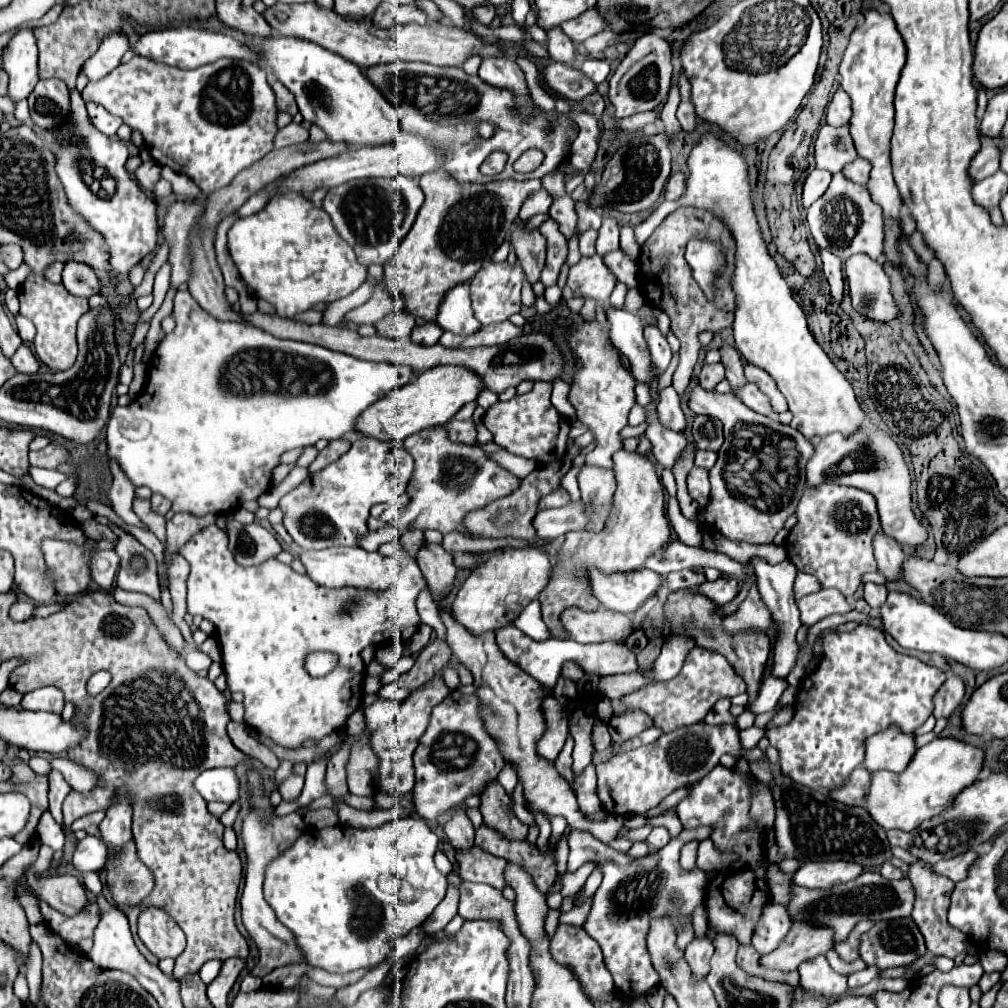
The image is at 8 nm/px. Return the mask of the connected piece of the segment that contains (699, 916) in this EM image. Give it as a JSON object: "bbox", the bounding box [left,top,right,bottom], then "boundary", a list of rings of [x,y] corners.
{"bbox":[692,905,707,938],"boundary":[[[704,905],[698,906],[693,913],[692,925],[697,938],[707,937],[707,918]]]}

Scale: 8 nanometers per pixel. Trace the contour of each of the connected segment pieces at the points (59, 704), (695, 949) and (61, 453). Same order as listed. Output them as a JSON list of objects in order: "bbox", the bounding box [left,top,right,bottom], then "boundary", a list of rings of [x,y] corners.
[{"bbox":[21,688,63,712],"boundary":[[[39,688],[33,692],[27,692],[21,700],[23,710],[45,710],[45,712],[57,712],[63,710],[63,692],[59,688]]]},{"bbox":[685,938,713,980],"boundary":[[[705,938],[705,940],[693,940],[687,950],[685,950],[685,960],[691,966],[691,974],[695,980],[707,978],[711,966],[709,960],[713,956],[713,944]]]},{"bbox":[29,444,67,468],"boundary":[[[49,444],[47,448],[39,452],[29,452],[29,464],[39,466],[39,468],[57,468],[67,460],[67,452],[61,446]]]}]

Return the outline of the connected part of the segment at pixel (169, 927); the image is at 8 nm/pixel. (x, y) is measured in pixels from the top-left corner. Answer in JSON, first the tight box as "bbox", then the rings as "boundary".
{"bbox":[137,906,186,960],"boundary":[[[149,906],[139,914],[137,920],[139,938],[143,944],[161,960],[176,959],[186,947],[186,936],[177,922],[169,918],[163,908]]]}

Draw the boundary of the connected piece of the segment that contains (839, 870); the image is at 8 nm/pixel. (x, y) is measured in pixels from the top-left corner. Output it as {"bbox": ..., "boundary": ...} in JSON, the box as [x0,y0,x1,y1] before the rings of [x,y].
{"bbox":[793,860,865,888],"boundary":[[[823,860],[823,862],[805,862],[795,874],[793,882],[797,886],[805,888],[833,888],[835,884],[845,884],[859,874],[863,874],[865,868],[855,862],[845,860]]]}

